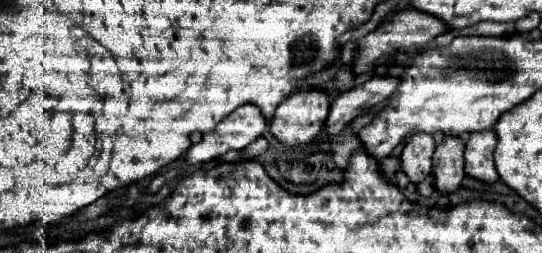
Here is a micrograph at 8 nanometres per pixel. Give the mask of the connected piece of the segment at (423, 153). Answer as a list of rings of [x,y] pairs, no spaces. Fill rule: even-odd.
[[[412,135],[402,149],[402,171],[408,175],[410,183],[420,183],[432,173],[432,135]]]

